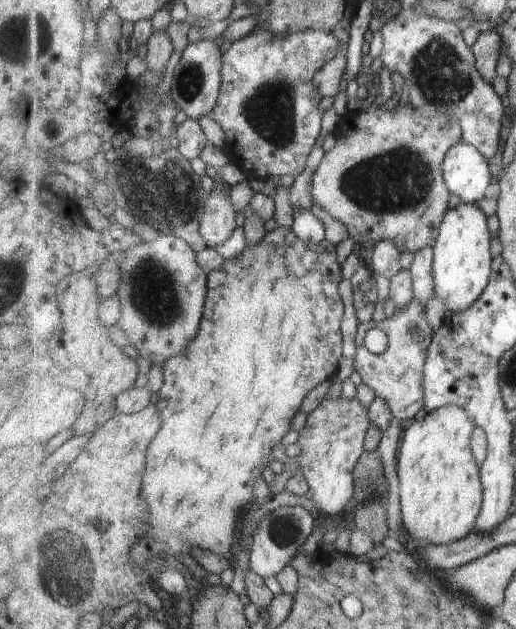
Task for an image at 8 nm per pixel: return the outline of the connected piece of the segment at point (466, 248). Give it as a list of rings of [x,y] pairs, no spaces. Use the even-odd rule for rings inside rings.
[[[462,201],[447,213],[437,244],[435,244],[434,273],[437,297],[444,302],[448,313],[463,313],[473,307],[492,278],[494,257],[491,255],[489,216],[477,203]]]

